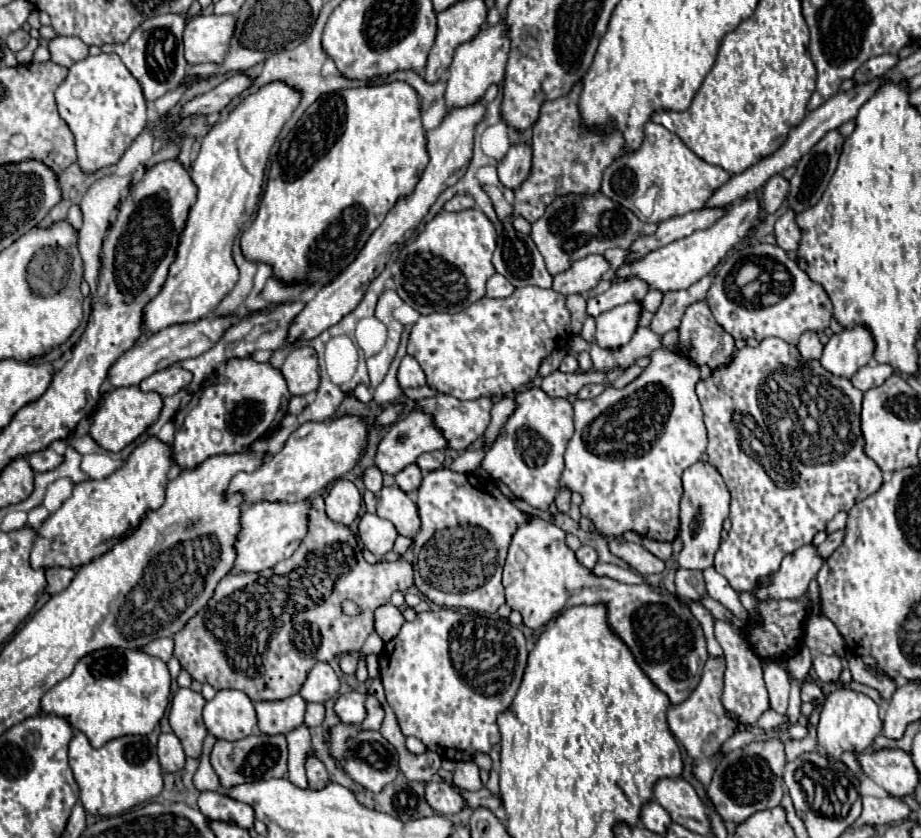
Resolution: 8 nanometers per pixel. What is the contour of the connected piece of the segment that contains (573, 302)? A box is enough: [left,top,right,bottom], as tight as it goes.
[567,295,585,333]

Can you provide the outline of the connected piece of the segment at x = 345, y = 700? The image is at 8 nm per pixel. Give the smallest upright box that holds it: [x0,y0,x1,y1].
[335,691,367,725]

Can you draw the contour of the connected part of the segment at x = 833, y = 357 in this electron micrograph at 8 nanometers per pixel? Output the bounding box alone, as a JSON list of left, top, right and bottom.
[819,325,875,379]

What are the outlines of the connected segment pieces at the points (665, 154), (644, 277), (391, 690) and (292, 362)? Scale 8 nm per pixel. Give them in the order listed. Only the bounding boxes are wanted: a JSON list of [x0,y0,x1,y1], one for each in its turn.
[[601,121,731,223],[613,197,761,293],[379,609,527,761],[281,347,319,395]]

